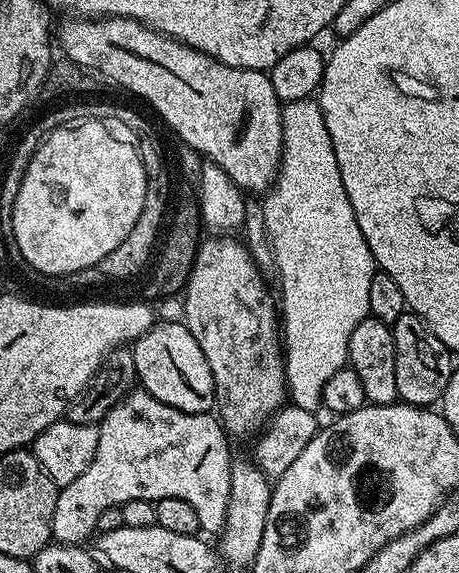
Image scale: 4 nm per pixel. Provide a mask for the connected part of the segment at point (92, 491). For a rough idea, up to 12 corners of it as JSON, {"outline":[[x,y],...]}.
{"outline":[[133,389],[59,488],[55,542],[102,509],[182,497],[219,533],[234,456],[215,414]]}

